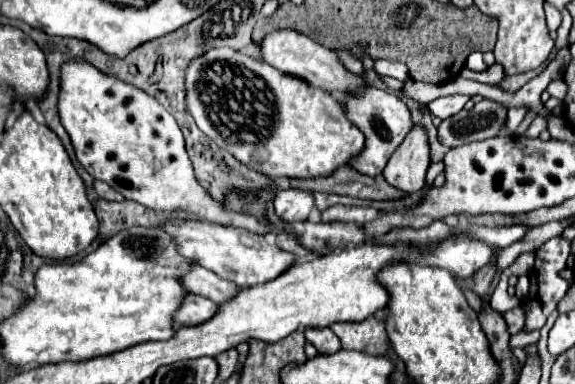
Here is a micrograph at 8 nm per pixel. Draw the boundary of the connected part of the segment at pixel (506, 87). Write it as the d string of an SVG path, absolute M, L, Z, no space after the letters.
M547 61L545 63L541 63L537 69L533 69L533 71L525 71L525 73L519 73L519 75L513 75L513 77L503 77L499 83L497 83L497 87L499 89L503 89L503 91L517 91L517 89L521 89L529 79L533 79L533 77L537 77L543 69L545 69L545 65L547 65Z

